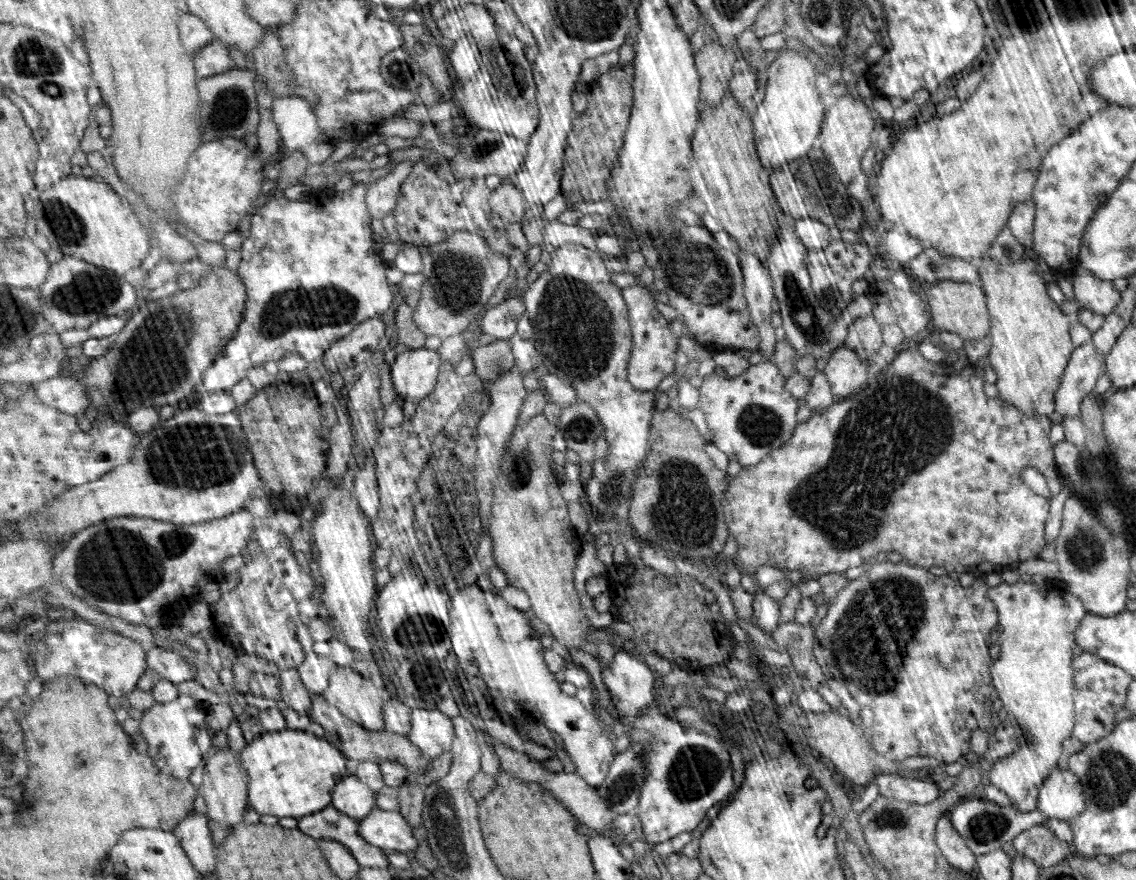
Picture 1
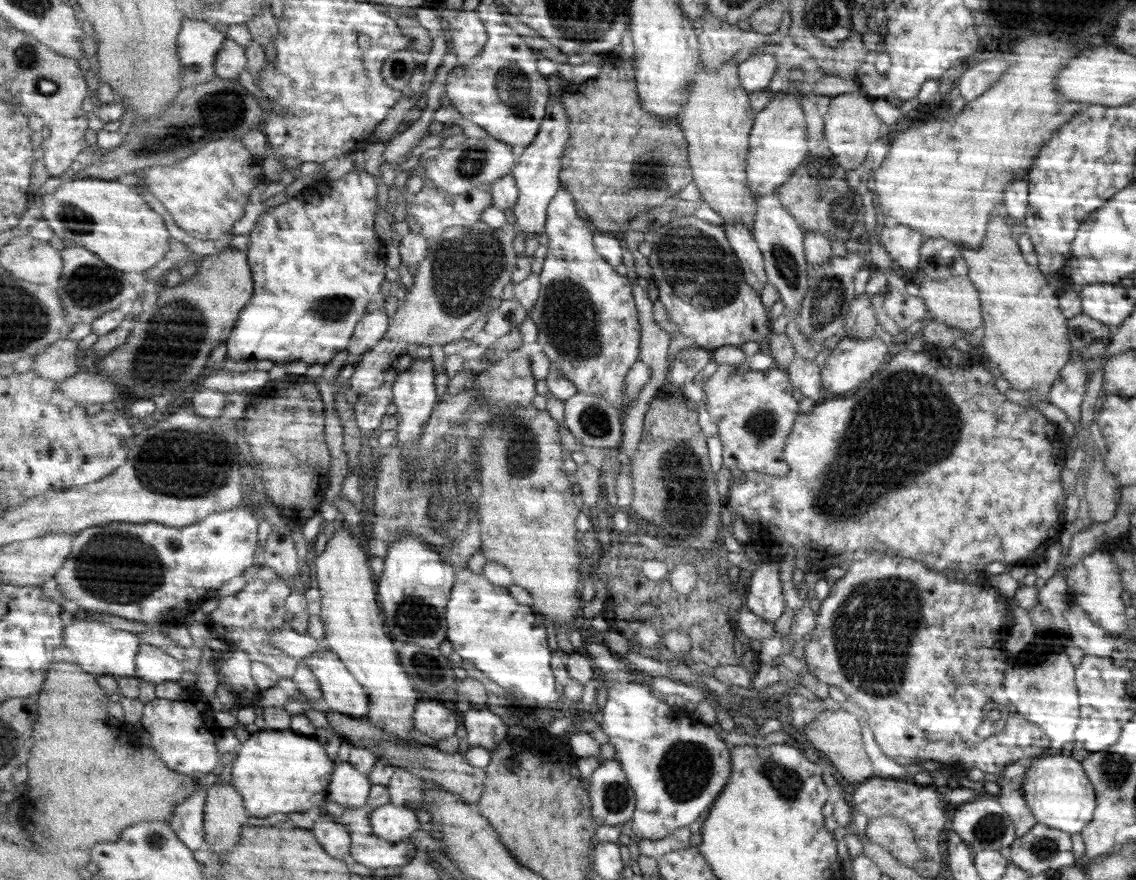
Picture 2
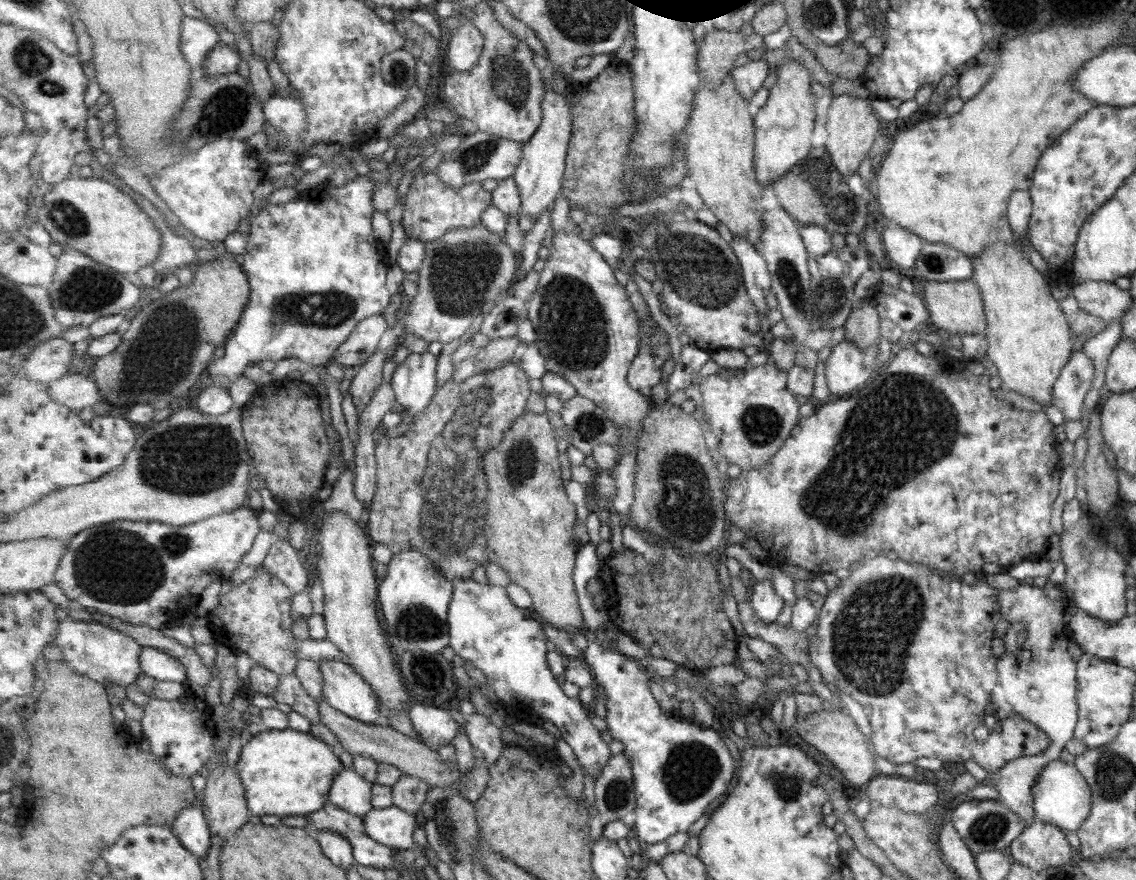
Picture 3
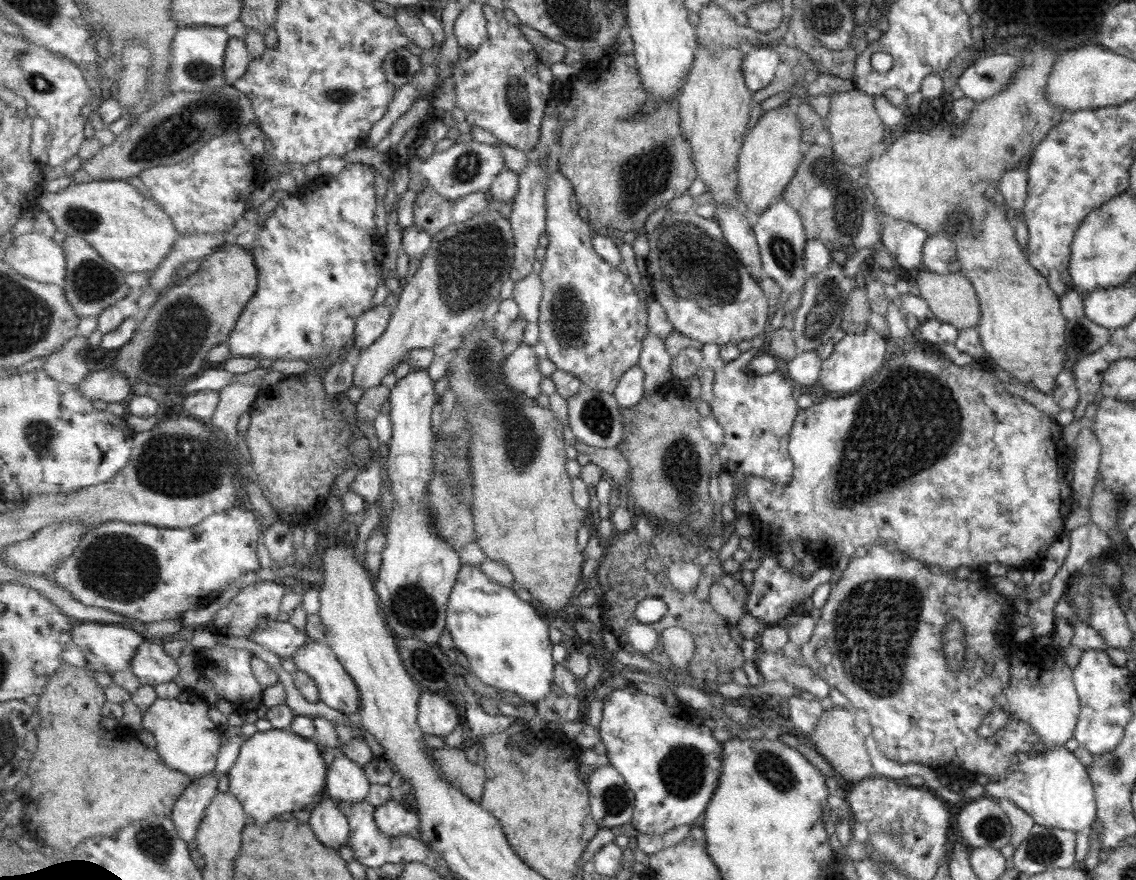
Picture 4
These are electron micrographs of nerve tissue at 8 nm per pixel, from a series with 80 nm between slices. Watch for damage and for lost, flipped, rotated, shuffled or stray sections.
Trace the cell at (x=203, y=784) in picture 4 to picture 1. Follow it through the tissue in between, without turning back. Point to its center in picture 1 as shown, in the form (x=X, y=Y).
(x=193, y=832)

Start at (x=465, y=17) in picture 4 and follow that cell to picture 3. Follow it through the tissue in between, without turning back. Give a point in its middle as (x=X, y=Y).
(x=466, y=47)

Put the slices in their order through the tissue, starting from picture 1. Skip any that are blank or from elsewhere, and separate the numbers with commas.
1, 3, 2, 4

